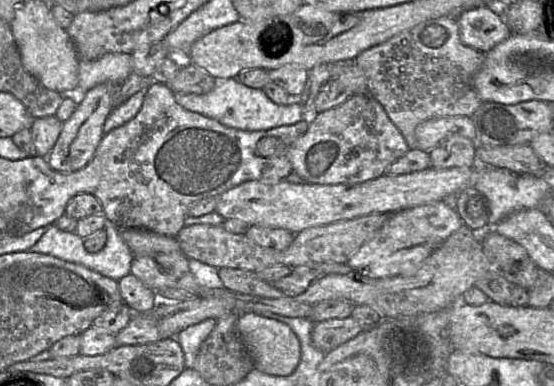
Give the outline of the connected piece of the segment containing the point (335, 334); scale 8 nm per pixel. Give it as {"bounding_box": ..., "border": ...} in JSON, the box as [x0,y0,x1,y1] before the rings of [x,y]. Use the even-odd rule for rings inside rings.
{"bounding_box":[312,316,362,352],"border":[[[351,316],[313,322],[312,343],[320,351],[329,352],[362,330],[362,326]]]}

